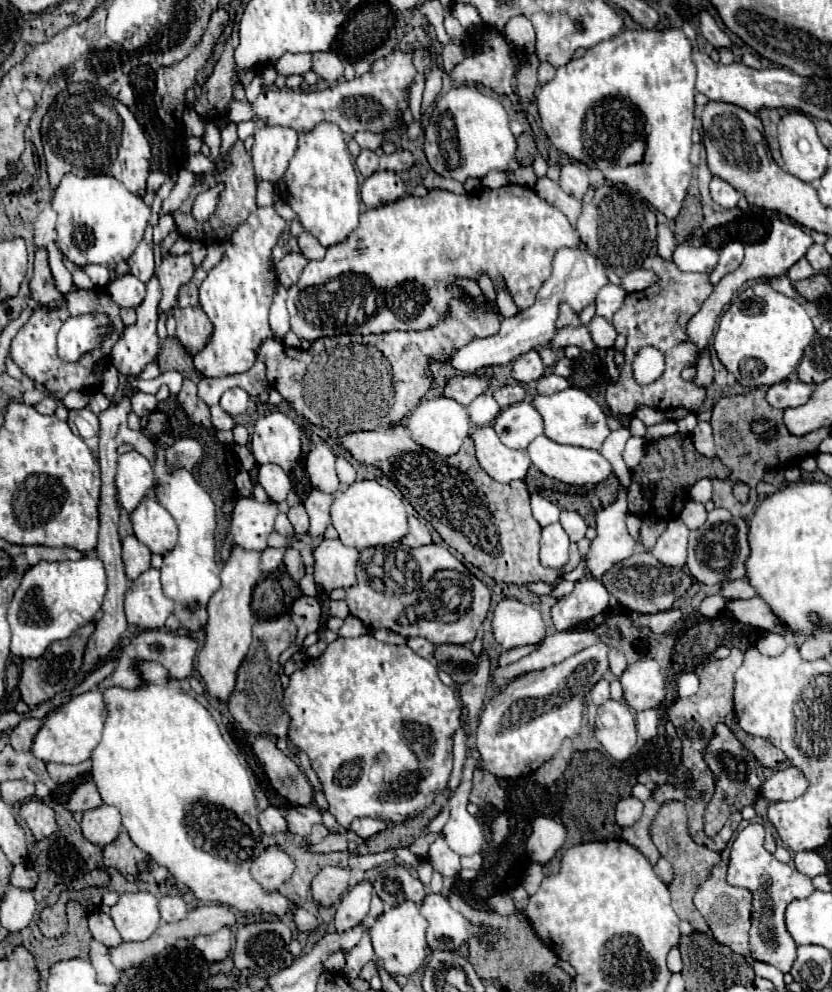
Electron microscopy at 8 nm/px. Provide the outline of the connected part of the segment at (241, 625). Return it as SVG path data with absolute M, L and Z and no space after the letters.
M231 544L231 556L227 558L221 570L221 588L211 596L207 606L209 610L209 622L205 626L207 642L199 652L199 672L207 684L209 694L219 700L227 700L229 694L233 692L237 668L247 656L251 644L251 626L255 622L255 616L251 612L251 599L255 584L261 576L259 556L261 552L247 552L245 548Z

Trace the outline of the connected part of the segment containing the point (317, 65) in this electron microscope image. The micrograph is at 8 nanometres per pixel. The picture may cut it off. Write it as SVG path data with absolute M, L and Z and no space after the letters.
M315 52L313 54L313 72L327 82L343 78L345 59L335 52Z

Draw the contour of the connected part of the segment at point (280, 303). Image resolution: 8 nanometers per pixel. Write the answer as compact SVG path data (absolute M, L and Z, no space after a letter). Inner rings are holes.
M277 284L275 300L273 300L271 314L269 314L269 326L273 332L273 340L277 340L277 342L283 342L285 334L291 330L289 328L289 314L285 308L285 298L287 298L287 290L281 284Z

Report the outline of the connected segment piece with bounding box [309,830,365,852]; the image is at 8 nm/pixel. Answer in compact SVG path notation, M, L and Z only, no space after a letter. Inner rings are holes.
M347 830L345 834L329 834L323 842L319 842L319 844L311 844L309 848L311 848L311 850L317 850L317 852L333 852L333 850L343 850L349 842L357 842L357 844L361 844L361 842L365 842L365 838L355 836L355 832Z

